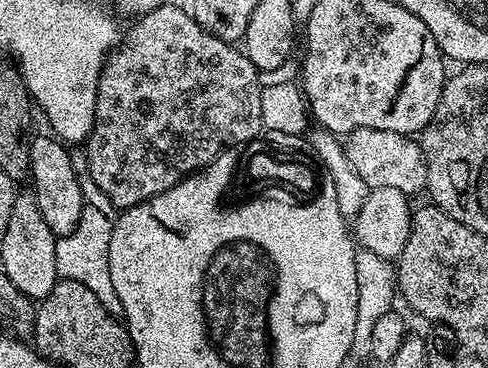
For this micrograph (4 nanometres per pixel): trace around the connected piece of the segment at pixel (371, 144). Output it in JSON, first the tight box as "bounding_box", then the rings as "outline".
{"bounding_box":[345,127,427,195],"outline":[[[361,127],[346,134],[345,148],[347,150],[347,161],[353,165],[353,171],[357,171],[357,175],[361,175],[361,179],[365,179],[368,190],[377,187],[397,187],[397,191],[408,195],[422,194],[426,190],[427,168],[423,158],[423,148],[414,136],[394,133],[393,131],[377,131],[371,127]]]}

